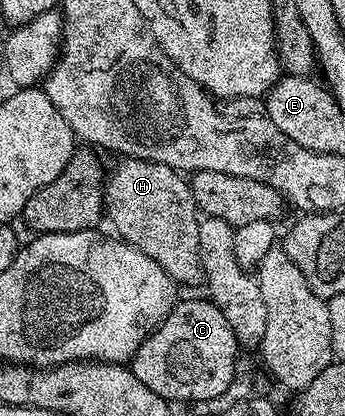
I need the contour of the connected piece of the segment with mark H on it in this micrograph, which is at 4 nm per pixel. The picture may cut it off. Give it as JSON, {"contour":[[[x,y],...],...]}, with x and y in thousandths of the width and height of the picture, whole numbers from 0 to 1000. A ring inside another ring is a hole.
{"contour":[[[351,377],[328,404],[313,404],[310,428],[299,440],[299,517],[307,529],[328,534],[336,572],[357,584],[374,584],[391,599],[426,608],[438,627],[458,632],[504,680],[559,690],[594,668],[583,642],[577,608],[577,510],[565,493],[565,474],[548,452],[548,430],[528,413],[452,392],[435,382],[380,382]]]}

